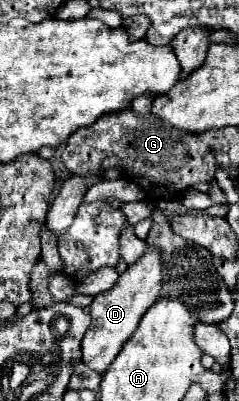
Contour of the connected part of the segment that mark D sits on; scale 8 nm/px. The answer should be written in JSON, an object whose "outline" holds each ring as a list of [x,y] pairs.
{"outline":[[[147,246],[145,254],[133,262],[117,280],[117,284],[103,292],[97,294],[93,304],[91,304],[91,328],[87,330],[85,338],[83,338],[83,364],[89,366],[91,370],[97,372],[105,372],[109,368],[109,364],[117,358],[117,354],[121,352],[123,344],[129,340],[129,336],[135,332],[141,316],[155,304],[155,300],[159,298],[159,290],[161,290],[161,250],[155,246]]]}

